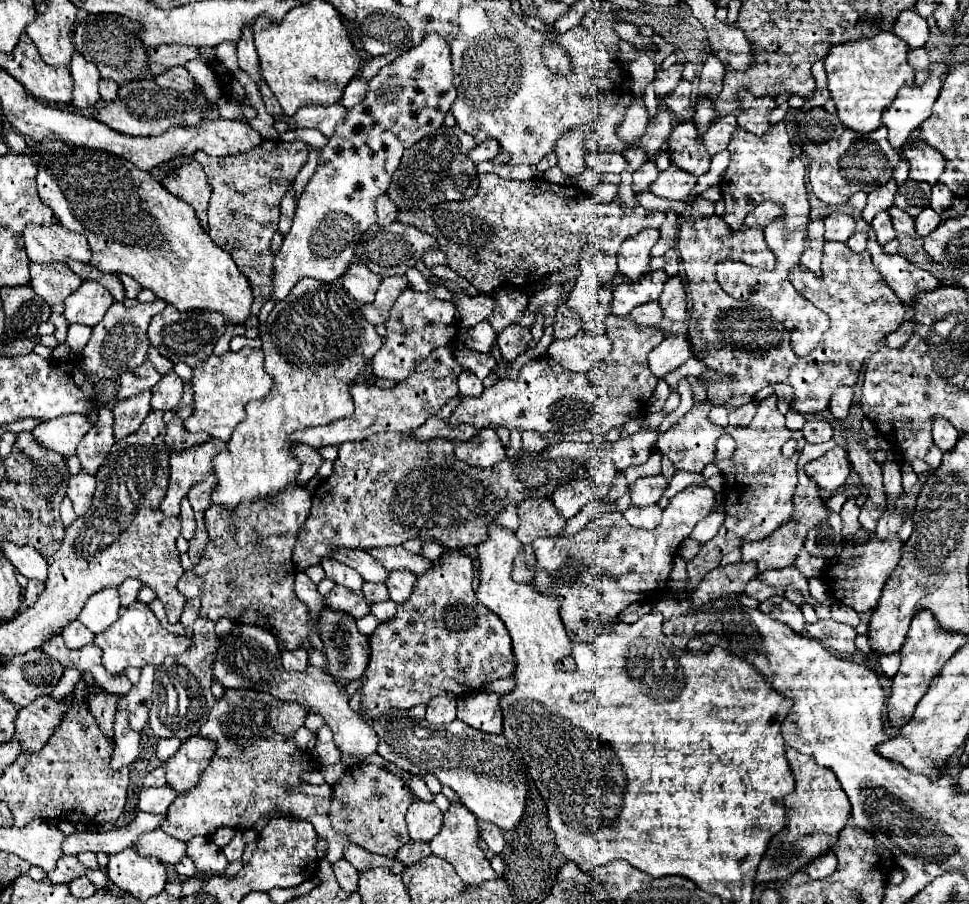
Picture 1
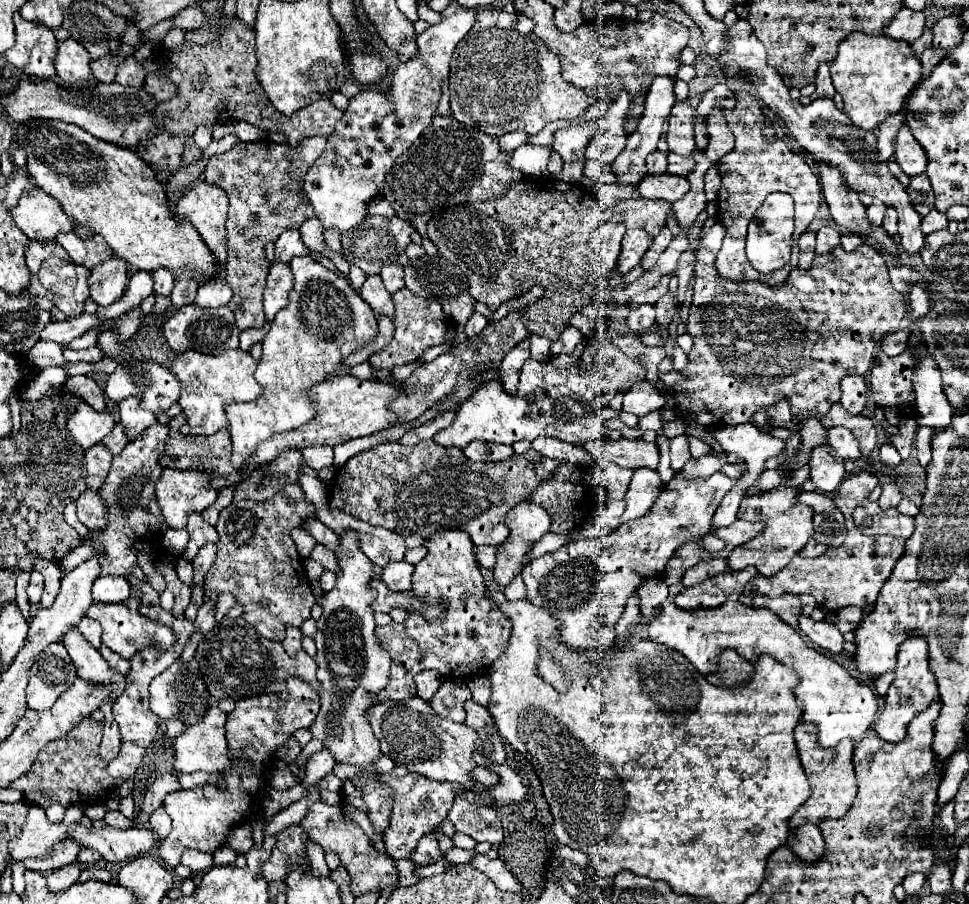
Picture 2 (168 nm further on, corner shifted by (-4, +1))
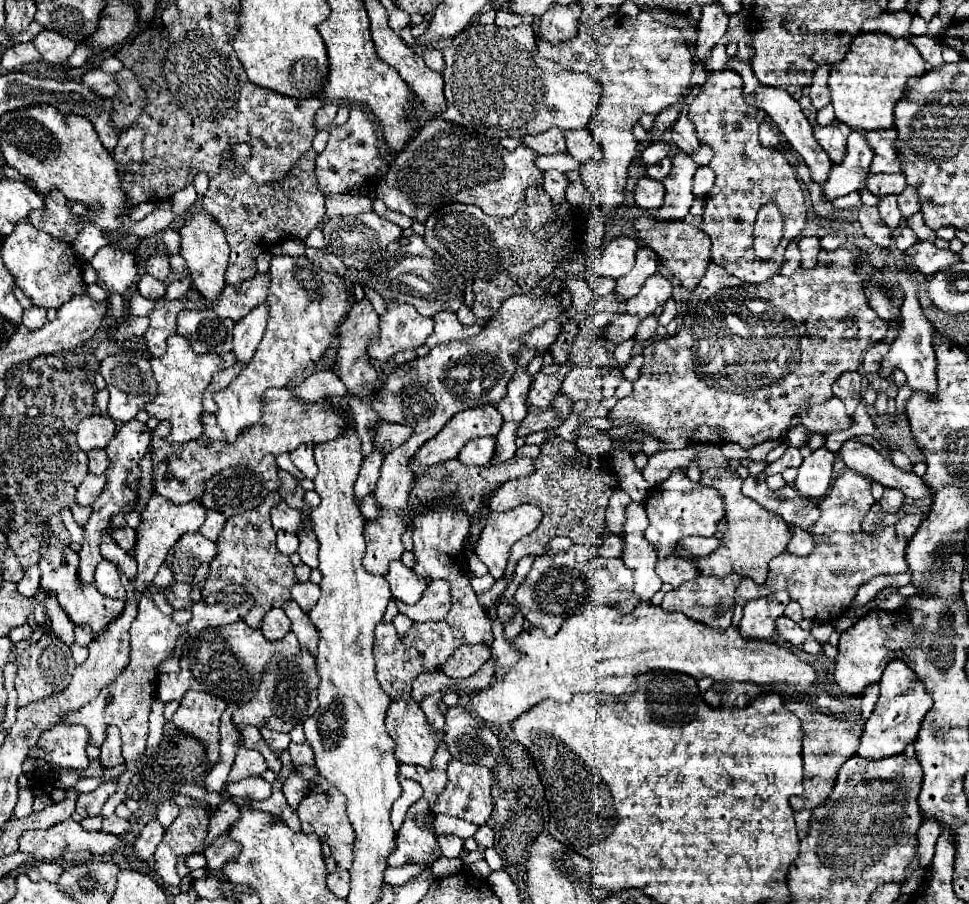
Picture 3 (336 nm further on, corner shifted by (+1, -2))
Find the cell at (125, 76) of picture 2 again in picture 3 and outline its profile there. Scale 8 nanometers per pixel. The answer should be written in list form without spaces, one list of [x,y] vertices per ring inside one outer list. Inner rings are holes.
[[[92,68],[88,70],[84,76],[82,76],[82,82],[92,90],[92,92],[98,92],[98,96],[114,96],[118,86],[114,82],[114,76],[112,74],[106,74],[98,68]]]

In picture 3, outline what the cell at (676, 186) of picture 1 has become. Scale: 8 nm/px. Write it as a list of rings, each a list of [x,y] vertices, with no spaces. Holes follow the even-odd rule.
[[[642,176],[634,186],[634,206],[642,210],[656,210],[664,200],[664,184]]]

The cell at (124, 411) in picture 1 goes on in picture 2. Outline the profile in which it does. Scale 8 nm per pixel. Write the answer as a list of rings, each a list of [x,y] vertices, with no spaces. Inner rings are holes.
[[[119,421],[115,425],[115,429],[103,439],[103,445],[107,445],[107,449],[113,453],[113,455],[119,455],[123,451],[123,447],[127,445],[127,433],[123,429],[123,423]]]

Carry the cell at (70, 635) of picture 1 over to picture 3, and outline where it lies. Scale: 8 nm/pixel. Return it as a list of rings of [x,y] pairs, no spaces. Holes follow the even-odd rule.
[[[76,626],[74,632],[76,632],[76,642],[78,642],[80,646],[88,646],[88,644],[92,642],[92,638],[94,638],[90,626]]]

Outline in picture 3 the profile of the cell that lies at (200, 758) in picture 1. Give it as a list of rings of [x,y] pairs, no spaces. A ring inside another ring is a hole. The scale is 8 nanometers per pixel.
[[[186,692],[180,700],[180,708],[172,716],[172,722],[206,744],[206,760],[210,766],[218,762],[218,742],[220,742],[220,716],[226,710],[226,700],[210,696],[206,692]]]

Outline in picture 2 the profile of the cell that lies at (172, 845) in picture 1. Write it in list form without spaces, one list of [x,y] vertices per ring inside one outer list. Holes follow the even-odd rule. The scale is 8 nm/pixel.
[[[79,823],[69,827],[69,837],[77,839],[81,845],[99,851],[102,858],[109,863],[127,863],[143,853],[157,849],[159,841],[149,829],[129,827],[129,829],[95,829],[81,827]]]

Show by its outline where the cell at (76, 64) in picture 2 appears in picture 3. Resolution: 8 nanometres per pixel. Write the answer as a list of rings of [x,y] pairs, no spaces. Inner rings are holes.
[[[50,30],[38,32],[32,42],[38,48],[38,52],[44,56],[44,62],[48,64],[58,64],[66,60],[76,48],[76,42],[72,42],[70,38],[58,36],[56,32],[50,32]]]

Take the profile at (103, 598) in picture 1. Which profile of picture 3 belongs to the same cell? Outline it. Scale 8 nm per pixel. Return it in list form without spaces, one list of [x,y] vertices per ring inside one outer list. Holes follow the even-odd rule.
[[[102,560],[98,564],[96,586],[108,598],[126,598],[126,590],[124,590],[124,586],[120,582],[118,568],[112,562],[108,562],[108,560]]]

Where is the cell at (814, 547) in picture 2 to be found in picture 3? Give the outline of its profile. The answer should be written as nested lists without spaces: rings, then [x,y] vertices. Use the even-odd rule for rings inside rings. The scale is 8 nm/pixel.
[[[792,528],[792,540],[790,540],[790,544],[788,544],[786,550],[792,552],[792,554],[796,554],[796,556],[808,556],[814,550],[812,536],[806,530]]]

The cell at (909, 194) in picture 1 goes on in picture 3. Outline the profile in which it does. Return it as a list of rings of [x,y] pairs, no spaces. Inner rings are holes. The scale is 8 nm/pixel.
[[[904,188],[900,194],[898,194],[898,208],[902,212],[904,218],[920,212],[920,202],[918,202],[918,194],[914,188]]]

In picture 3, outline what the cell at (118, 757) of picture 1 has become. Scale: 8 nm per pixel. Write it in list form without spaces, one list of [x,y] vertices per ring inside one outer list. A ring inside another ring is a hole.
[[[106,782],[102,784],[98,790],[94,792],[88,792],[88,794],[82,794],[78,798],[78,804],[76,804],[76,812],[82,816],[82,818],[88,818],[88,816],[100,816],[102,812],[102,806],[104,802],[116,792],[116,782]]]

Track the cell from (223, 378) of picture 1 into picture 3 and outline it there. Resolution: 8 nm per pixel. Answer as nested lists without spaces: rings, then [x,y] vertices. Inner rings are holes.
[[[178,334],[170,336],[166,344],[168,348],[164,356],[150,358],[152,372],[158,382],[158,394],[150,404],[146,404],[144,412],[148,412],[148,416],[156,420],[168,420],[172,424],[172,430],[166,436],[166,442],[184,444],[184,442],[196,440],[202,434],[202,422],[200,422],[200,416],[204,412],[202,396],[204,396],[206,386],[212,380],[212,374],[222,370],[222,358],[216,354],[196,356],[190,348],[190,342]]]

